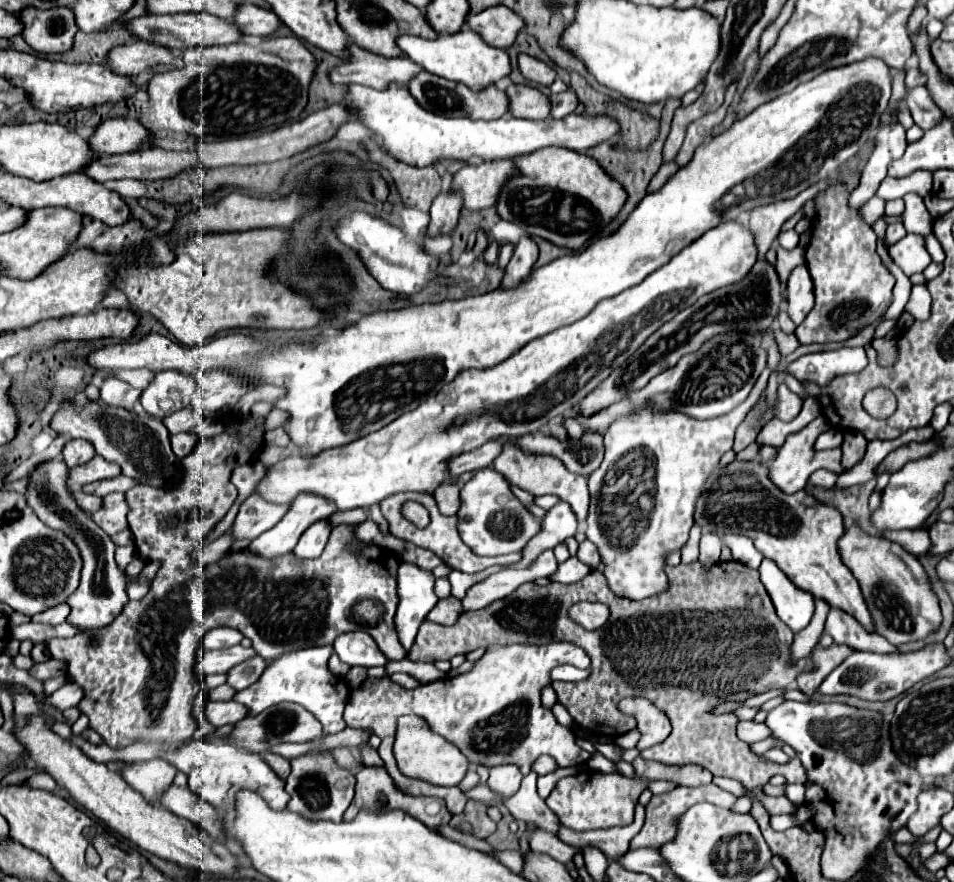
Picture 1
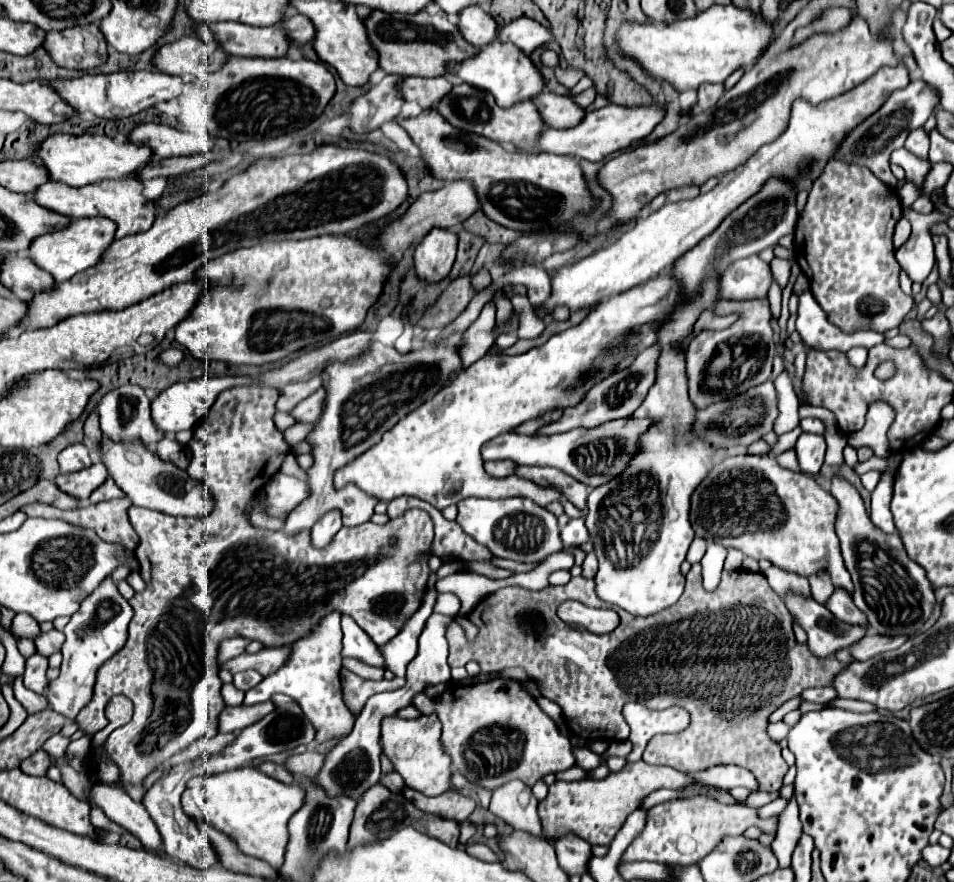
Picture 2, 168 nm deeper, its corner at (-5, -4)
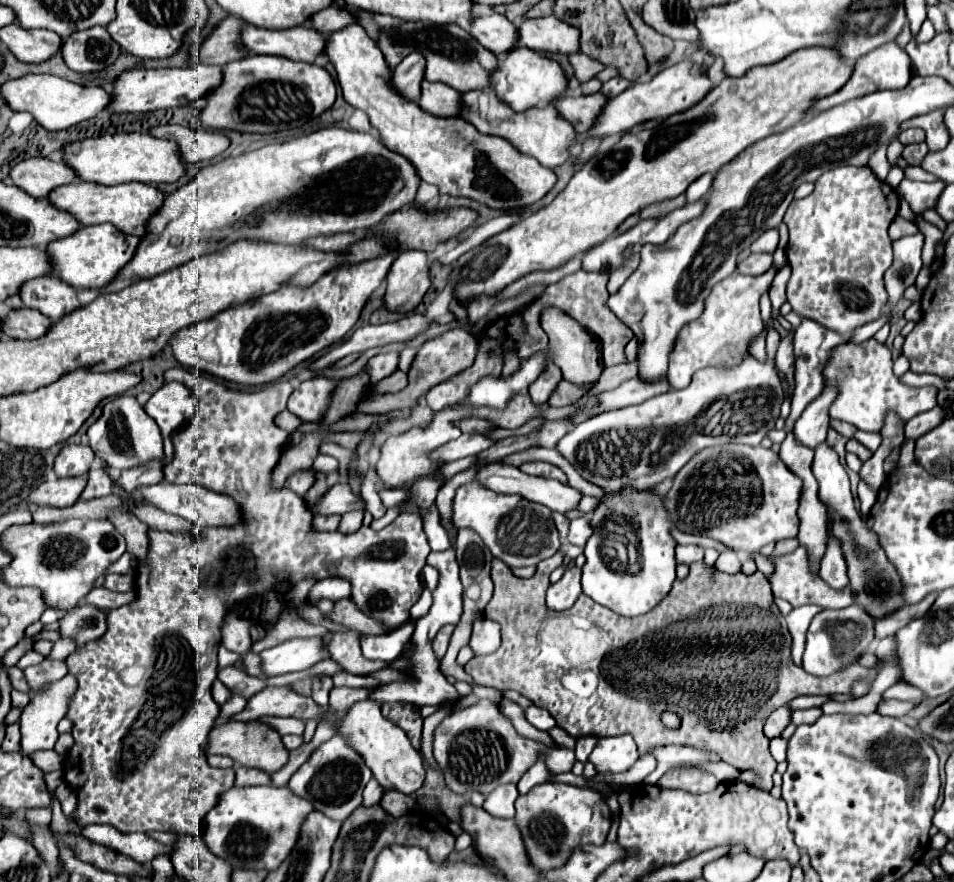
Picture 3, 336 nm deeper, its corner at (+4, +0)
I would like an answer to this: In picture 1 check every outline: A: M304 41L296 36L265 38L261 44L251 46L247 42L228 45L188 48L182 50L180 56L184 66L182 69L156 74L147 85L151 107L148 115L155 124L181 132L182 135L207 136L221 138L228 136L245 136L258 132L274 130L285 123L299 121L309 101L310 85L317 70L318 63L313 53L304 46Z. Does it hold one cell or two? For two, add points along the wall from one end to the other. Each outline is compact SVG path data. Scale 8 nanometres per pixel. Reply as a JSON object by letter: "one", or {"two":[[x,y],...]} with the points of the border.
{"A":"one"}

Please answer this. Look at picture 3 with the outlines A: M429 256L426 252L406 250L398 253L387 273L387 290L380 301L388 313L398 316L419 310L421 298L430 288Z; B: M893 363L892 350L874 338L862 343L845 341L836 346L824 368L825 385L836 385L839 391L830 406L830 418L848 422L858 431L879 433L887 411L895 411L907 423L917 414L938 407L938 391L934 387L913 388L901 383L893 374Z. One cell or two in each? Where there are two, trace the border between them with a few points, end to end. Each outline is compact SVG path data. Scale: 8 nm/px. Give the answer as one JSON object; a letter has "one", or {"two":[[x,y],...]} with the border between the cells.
{"A":"one","B":"one"}

